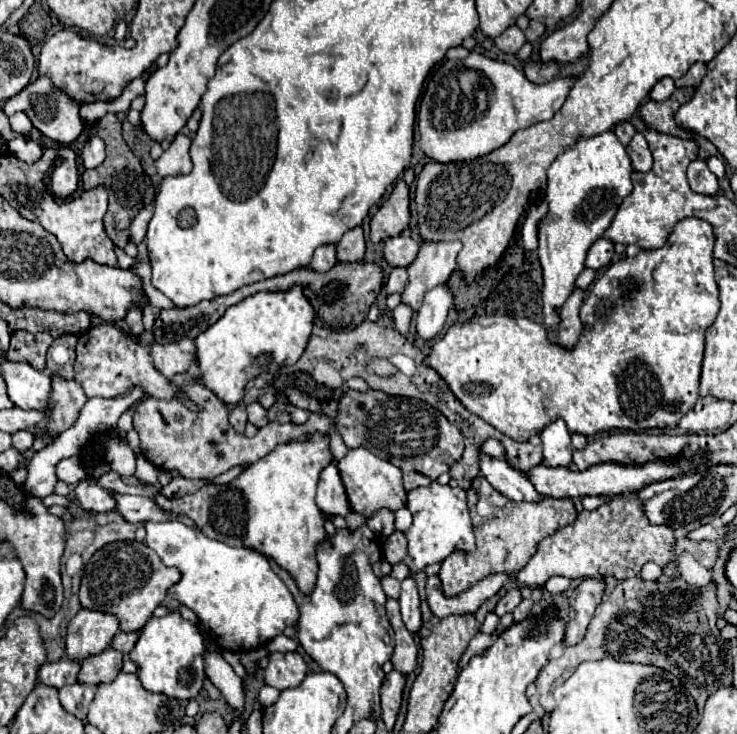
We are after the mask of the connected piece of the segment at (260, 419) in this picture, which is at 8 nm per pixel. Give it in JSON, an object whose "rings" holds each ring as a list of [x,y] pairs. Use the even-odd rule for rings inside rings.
{"rings":[[[255,401],[246,407],[248,422],[261,428],[269,423],[267,418],[267,410],[258,402]]]}

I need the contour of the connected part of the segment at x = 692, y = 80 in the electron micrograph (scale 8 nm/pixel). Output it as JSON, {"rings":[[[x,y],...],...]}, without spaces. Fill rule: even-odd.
{"rings":[[[695,63],[695,65],[691,65],[691,69],[689,69],[683,77],[679,77],[679,79],[675,81],[675,85],[677,85],[679,89],[681,89],[681,87],[697,87],[697,85],[701,83],[703,75],[705,75],[705,63]]]}

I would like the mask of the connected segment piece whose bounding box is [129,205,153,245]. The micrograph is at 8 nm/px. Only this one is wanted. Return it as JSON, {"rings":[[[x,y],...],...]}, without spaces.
{"rings":[[[147,205],[147,207],[133,219],[133,223],[131,223],[131,227],[129,227],[129,231],[131,231],[131,241],[133,241],[133,243],[139,245],[139,243],[145,239],[145,231],[147,231],[147,223],[149,223],[151,215],[153,215],[151,205]]]}

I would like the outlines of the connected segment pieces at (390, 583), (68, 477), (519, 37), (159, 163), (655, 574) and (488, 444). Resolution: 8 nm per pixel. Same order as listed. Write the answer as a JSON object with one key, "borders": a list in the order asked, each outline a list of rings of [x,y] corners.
{"borders":[[[[383,577],[383,579],[381,579],[381,585],[383,585],[383,591],[385,591],[387,597],[391,597],[391,599],[399,599],[401,581],[397,581],[395,577]]],[[[71,457],[71,459],[63,459],[57,463],[57,479],[65,481],[69,485],[75,485],[79,481],[83,481],[87,477],[81,459],[79,457]]],[[[517,25],[509,27],[509,29],[503,31],[499,37],[495,37],[495,45],[497,45],[503,53],[511,53],[511,55],[515,55],[515,53],[523,47],[523,43],[525,43],[525,35],[523,35],[523,31],[521,31]]],[[[179,133],[171,147],[167,151],[163,151],[163,155],[155,161],[155,169],[161,177],[169,177],[169,175],[185,175],[191,171],[191,155],[189,155],[189,147],[191,147],[191,139],[185,137],[183,133]]],[[[653,562],[646,563],[642,569],[640,576],[648,581],[657,580],[663,573],[663,569]]],[[[487,439],[487,441],[483,443],[481,451],[487,453],[487,455],[491,455],[491,457],[495,457],[495,459],[503,459],[503,457],[505,457],[505,455],[503,455],[503,445],[501,445],[497,439]]]]}

